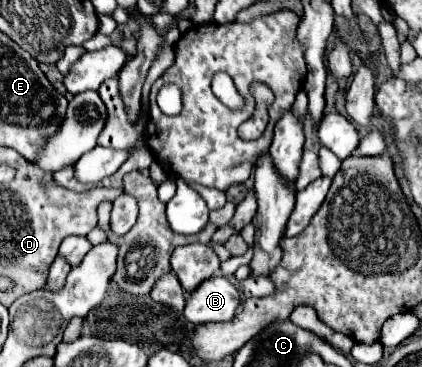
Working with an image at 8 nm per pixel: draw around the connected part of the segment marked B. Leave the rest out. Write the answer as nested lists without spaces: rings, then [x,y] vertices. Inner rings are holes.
[[[213,276],[187,296],[187,306],[183,314],[191,324],[227,322],[235,316],[239,304],[239,290],[227,278]]]

